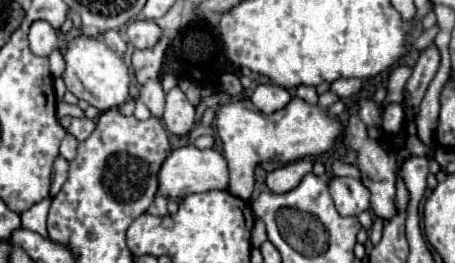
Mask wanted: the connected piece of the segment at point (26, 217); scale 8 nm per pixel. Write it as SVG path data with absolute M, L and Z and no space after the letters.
M45 198L39 204L31 206L27 212L23 212L21 214L23 228L29 228L29 230L39 232L41 236L49 238L49 234L47 234L47 212L49 212L49 204L51 204L51 200Z

